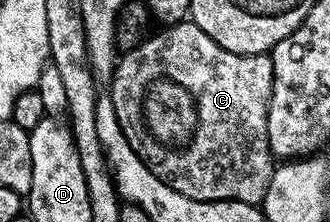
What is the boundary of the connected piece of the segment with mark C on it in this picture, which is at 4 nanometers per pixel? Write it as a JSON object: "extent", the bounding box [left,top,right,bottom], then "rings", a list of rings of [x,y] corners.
{"extent":[111,19,274,206],"rings":[[[191,19],[177,21],[175,25],[169,25],[161,28],[161,30],[161,33],[158,34],[157,37],[152,37],[153,35],[145,36],[138,47],[134,47],[117,60],[111,81],[118,81],[118,83],[128,83],[128,79],[132,79],[132,81],[146,81],[146,79],[152,79],[152,77],[156,77],[156,75],[168,75],[168,73],[170,73],[174,79],[180,79],[184,85],[188,85],[190,89],[194,89],[196,95],[198,95],[198,101],[200,101],[200,135],[198,135],[198,149],[200,149],[200,147],[208,147],[208,149],[212,147],[212,149],[216,149],[216,171],[214,171],[214,173],[192,173],[192,194],[188,197],[190,199],[198,199],[199,201],[241,201],[247,205],[259,206],[266,195],[266,187],[270,187],[270,179],[272,178],[274,168],[274,158],[270,151],[270,139],[266,131],[268,104],[270,103],[272,84],[274,83],[271,56],[269,56],[268,53],[245,55],[243,53],[231,53],[230,51],[226,51],[221,45],[214,43],[214,39],[210,39],[210,35],[206,35],[206,31],[202,31],[202,27],[198,27]]]}

